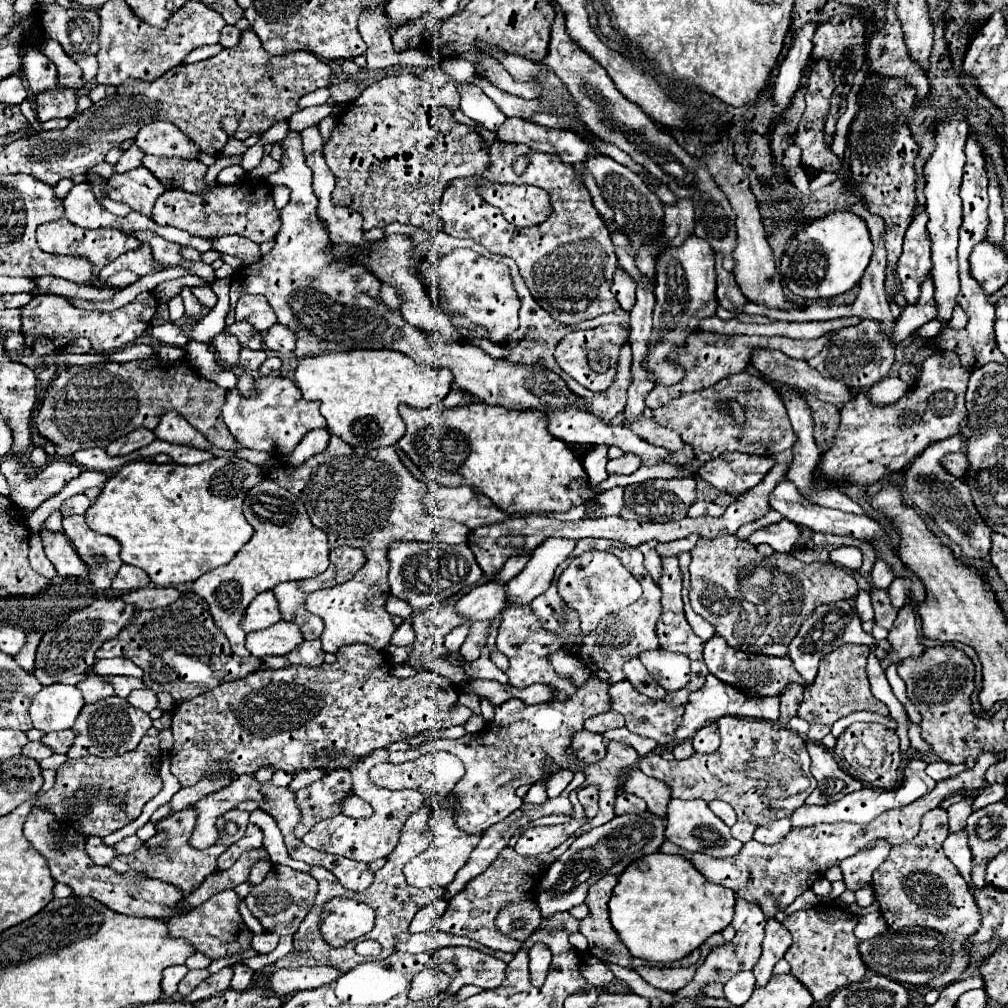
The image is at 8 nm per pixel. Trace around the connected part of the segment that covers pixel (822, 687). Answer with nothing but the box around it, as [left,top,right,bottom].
[798,644,890,726]

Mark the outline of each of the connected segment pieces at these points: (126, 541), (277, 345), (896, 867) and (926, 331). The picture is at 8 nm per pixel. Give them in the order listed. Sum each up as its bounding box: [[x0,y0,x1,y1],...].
[[84,456,262,586],[264,324,296,352],[872,808,980,988],[913,320,942,338]]

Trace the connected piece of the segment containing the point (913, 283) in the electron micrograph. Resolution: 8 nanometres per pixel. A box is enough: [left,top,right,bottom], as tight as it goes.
[896,208,932,303]

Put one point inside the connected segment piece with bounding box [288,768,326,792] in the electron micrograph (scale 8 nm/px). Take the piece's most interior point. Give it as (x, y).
(306, 777)

